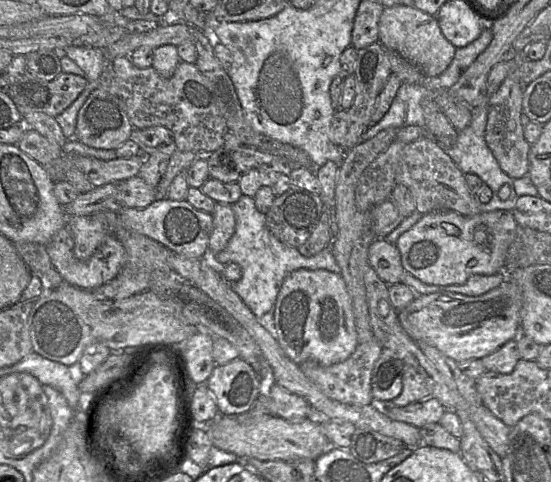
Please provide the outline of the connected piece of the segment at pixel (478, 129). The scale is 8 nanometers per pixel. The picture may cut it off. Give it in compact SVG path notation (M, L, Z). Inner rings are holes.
M488 99L483 101L476 108L471 108L472 119L470 124L462 131L458 132L456 144L450 148L442 148L448 154L457 167L465 174L475 174L479 176L485 185L491 188L493 196L489 203L483 204L479 202L482 212L492 212L497 210L512 211L516 205L518 196L514 188L514 179L509 177L501 168L494 157L492 151L488 147L485 140L485 130L488 117ZM503 185L509 185L511 193L508 199L501 200L499 198L499 190Z

